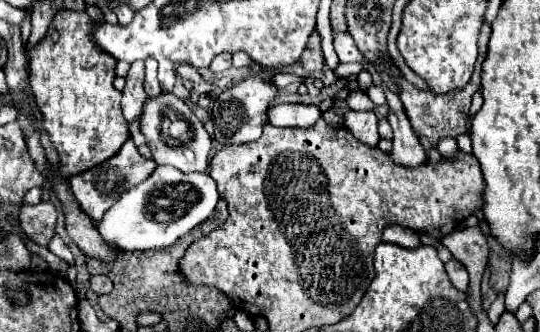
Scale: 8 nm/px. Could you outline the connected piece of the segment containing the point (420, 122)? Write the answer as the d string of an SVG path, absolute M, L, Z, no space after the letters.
M485 22L483 28L481 28L481 34L479 34L479 58L477 58L477 66L475 66L475 72L469 80L469 84L461 90L455 90L455 92L449 92L449 94L435 95L429 94L429 91L419 90L415 88L413 84L409 84L405 78L399 78L395 80L399 86L401 86L401 102L405 106L405 114L415 130L415 134L419 136L421 144L425 150L429 148L435 148L437 142L445 136L451 136L451 138L457 138L459 134L465 132L465 116L469 112L469 106L471 106L471 96L481 88L481 62L485 60L485 54L487 54L487 42L489 42L489 36L491 36L491 26Z

